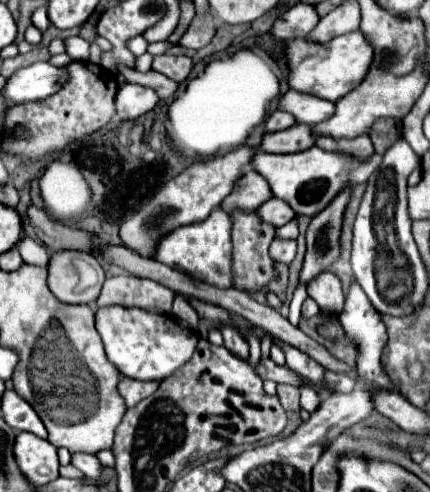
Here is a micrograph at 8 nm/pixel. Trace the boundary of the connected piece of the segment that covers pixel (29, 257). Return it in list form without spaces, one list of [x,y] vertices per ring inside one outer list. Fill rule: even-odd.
[[[20,238],[20,244],[16,244],[20,256],[24,262],[28,264],[36,264],[36,266],[46,266],[48,264],[48,250],[44,244],[36,244],[36,240],[32,238]]]

